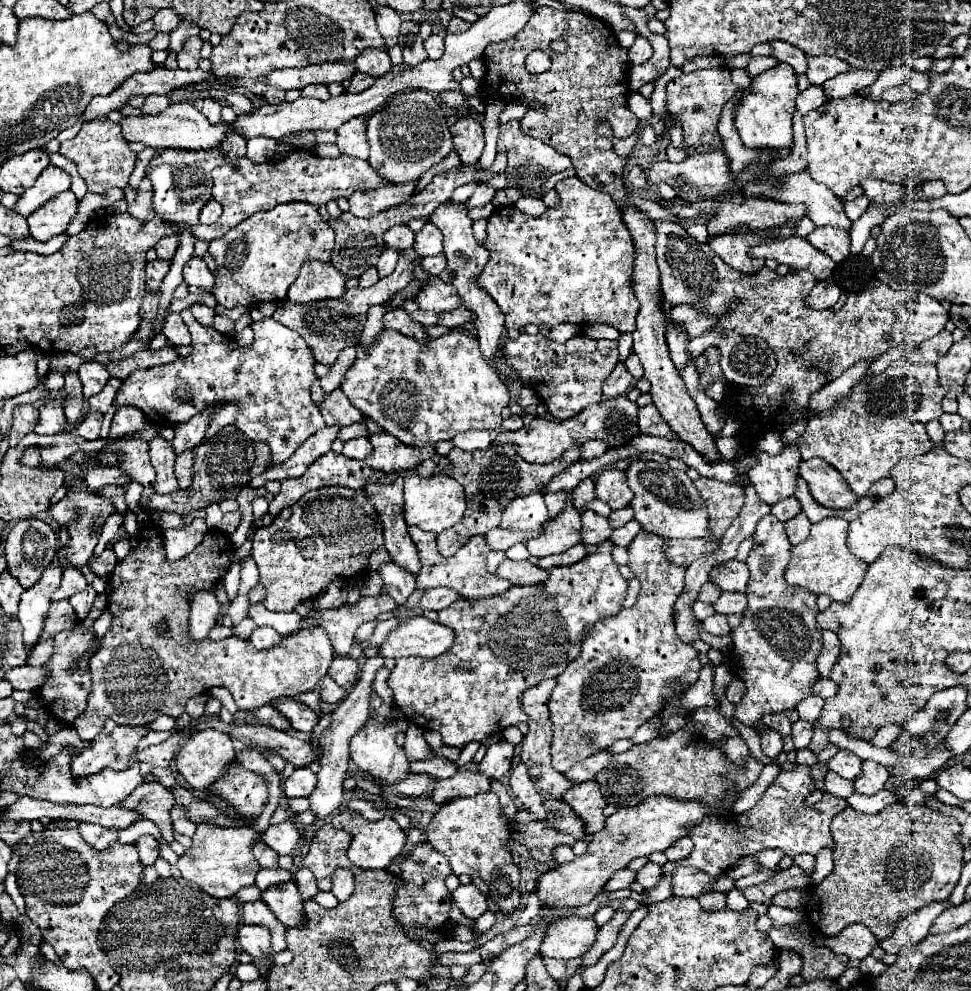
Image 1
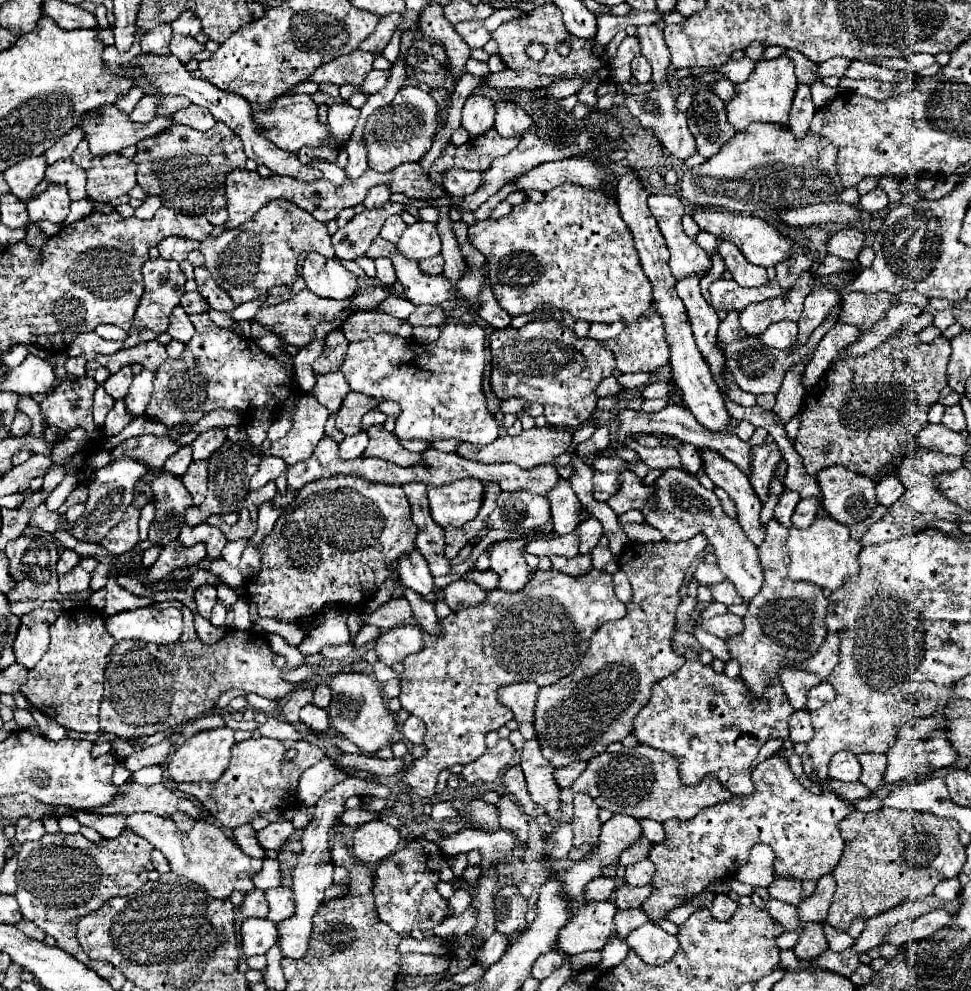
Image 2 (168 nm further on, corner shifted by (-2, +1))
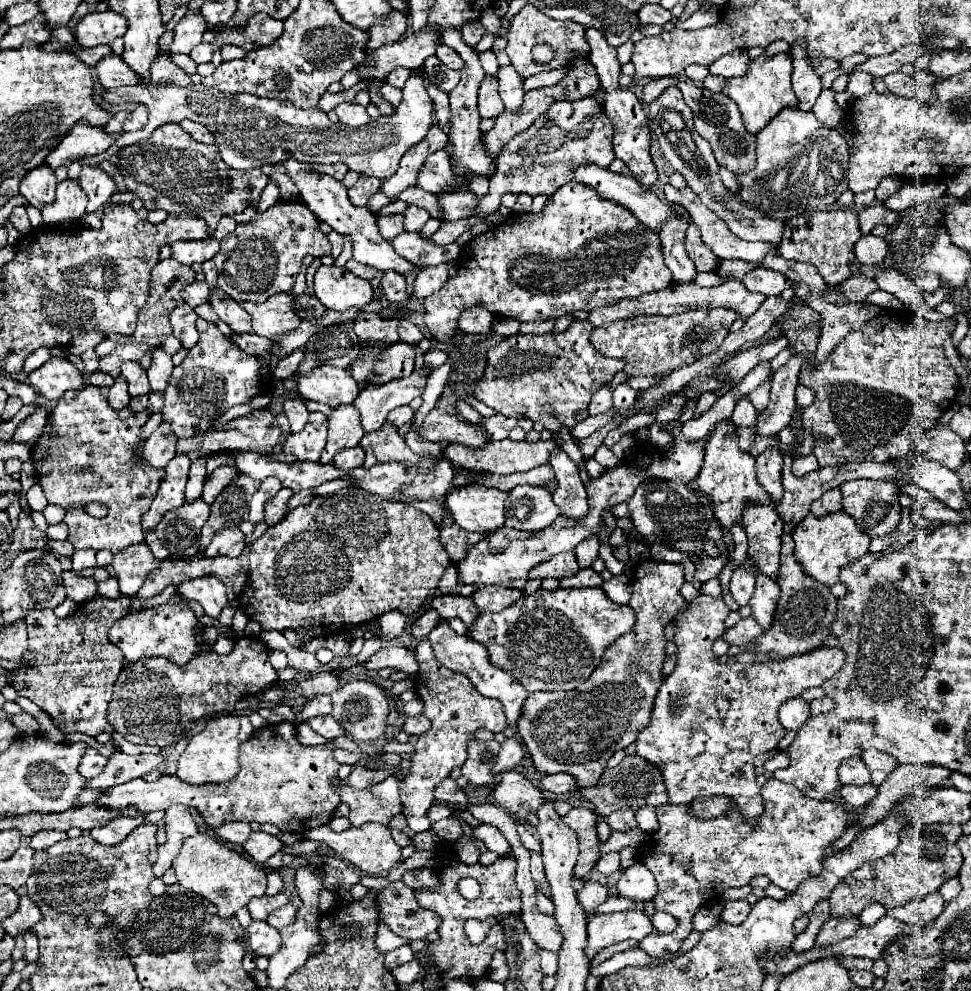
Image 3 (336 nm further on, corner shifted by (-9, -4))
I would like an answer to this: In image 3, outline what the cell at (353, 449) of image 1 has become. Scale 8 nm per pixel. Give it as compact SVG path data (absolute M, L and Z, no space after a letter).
M355 446L355 448L345 448L339 454L335 454L331 464L339 470L353 470L353 468L359 468L363 460L365 460L365 452L361 452L361 446Z

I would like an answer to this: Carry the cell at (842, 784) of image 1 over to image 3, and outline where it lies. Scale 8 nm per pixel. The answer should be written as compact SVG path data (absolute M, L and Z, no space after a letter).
M871 782L865 786L843 786L841 788L841 798L853 808L863 808L875 796L877 796L877 786L873 786Z

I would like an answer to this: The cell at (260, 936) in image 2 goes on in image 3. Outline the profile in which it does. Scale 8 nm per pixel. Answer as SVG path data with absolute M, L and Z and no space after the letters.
M253 920L251 926L247 928L247 940L249 940L251 950L257 956L267 956L269 958L279 950L281 934L279 934L279 930L271 928L267 922Z

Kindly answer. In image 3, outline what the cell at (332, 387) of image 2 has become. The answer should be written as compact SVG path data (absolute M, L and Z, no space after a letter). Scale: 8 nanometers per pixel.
M319 366L309 376L299 376L297 388L303 398L329 404L331 408L353 404L359 394L359 384L351 372L333 366Z

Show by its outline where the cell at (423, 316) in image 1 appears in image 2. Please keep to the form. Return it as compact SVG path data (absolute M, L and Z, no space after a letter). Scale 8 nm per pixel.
M390 295L390 299L386 299L382 305L380 305L382 311L390 313L392 317L396 319L406 319L412 311L414 311L414 305L406 299L406 297L398 297L398 295Z

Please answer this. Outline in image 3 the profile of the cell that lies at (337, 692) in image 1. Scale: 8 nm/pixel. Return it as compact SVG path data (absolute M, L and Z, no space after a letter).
M317 696L317 698L311 698L303 704L299 720L307 722L309 718L325 716L325 714L331 714L331 696Z

